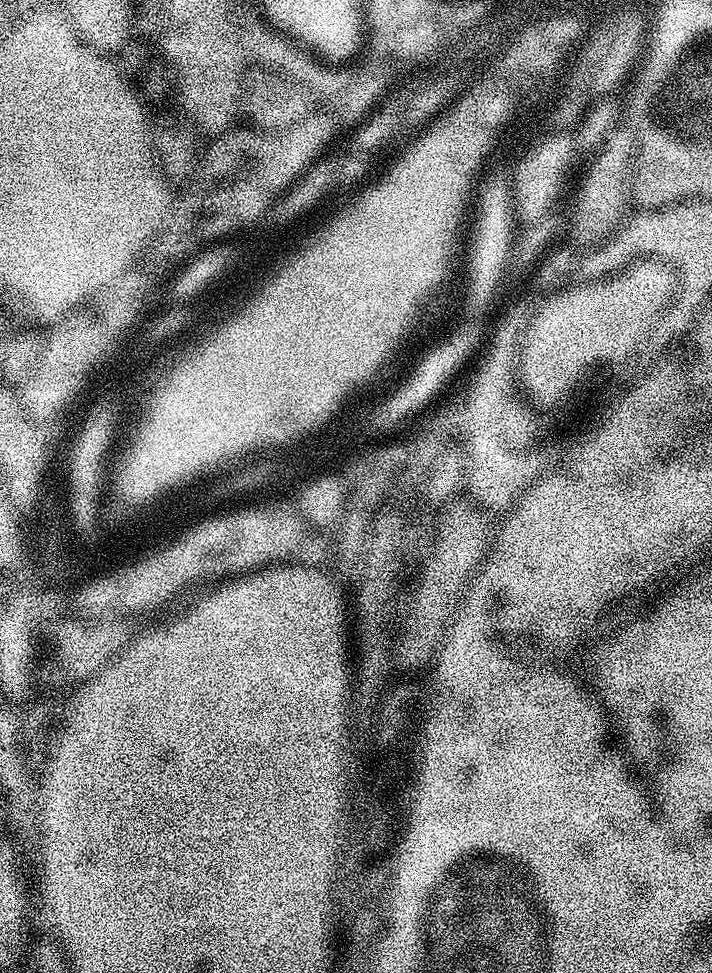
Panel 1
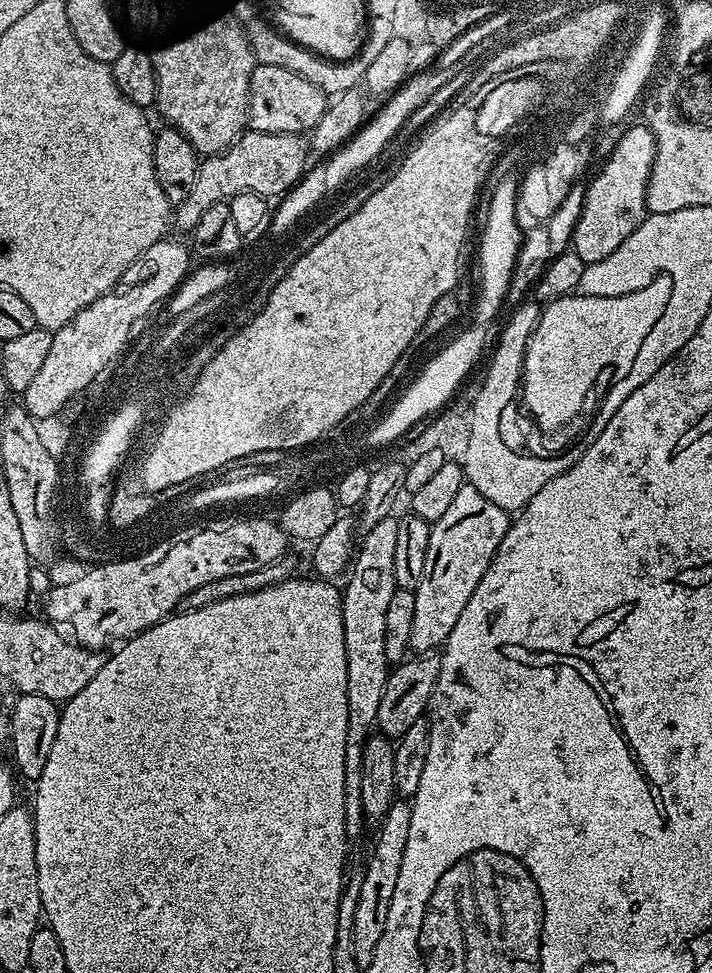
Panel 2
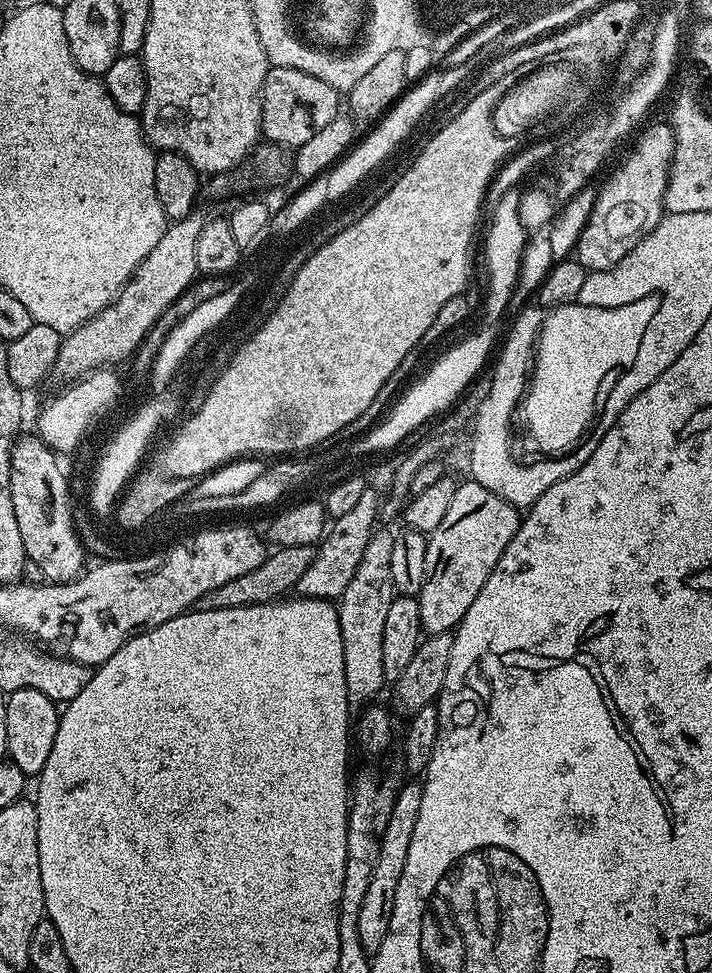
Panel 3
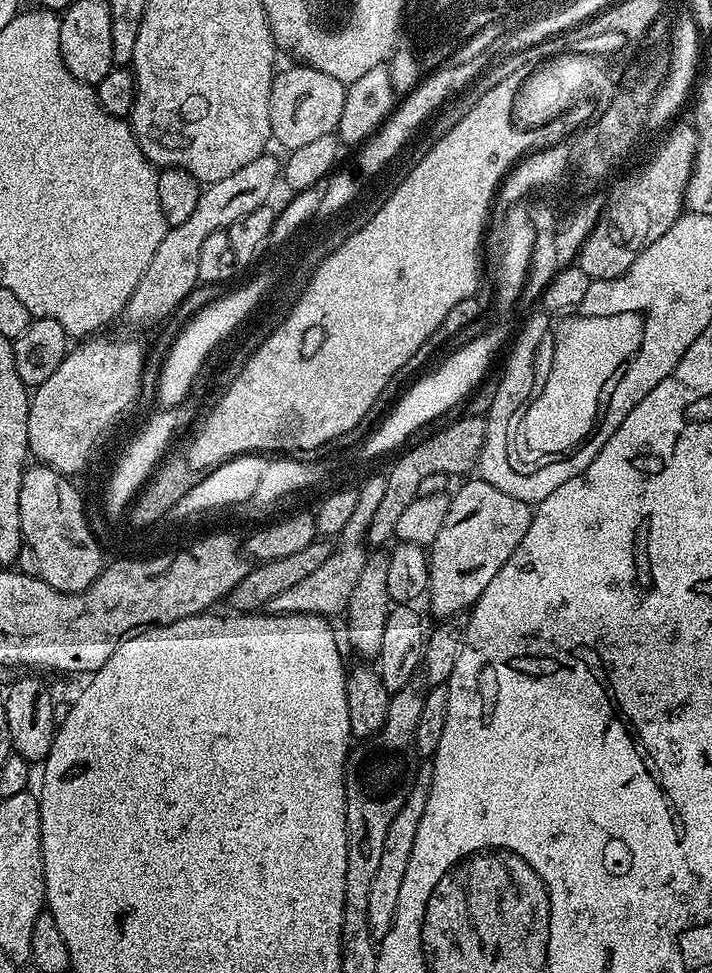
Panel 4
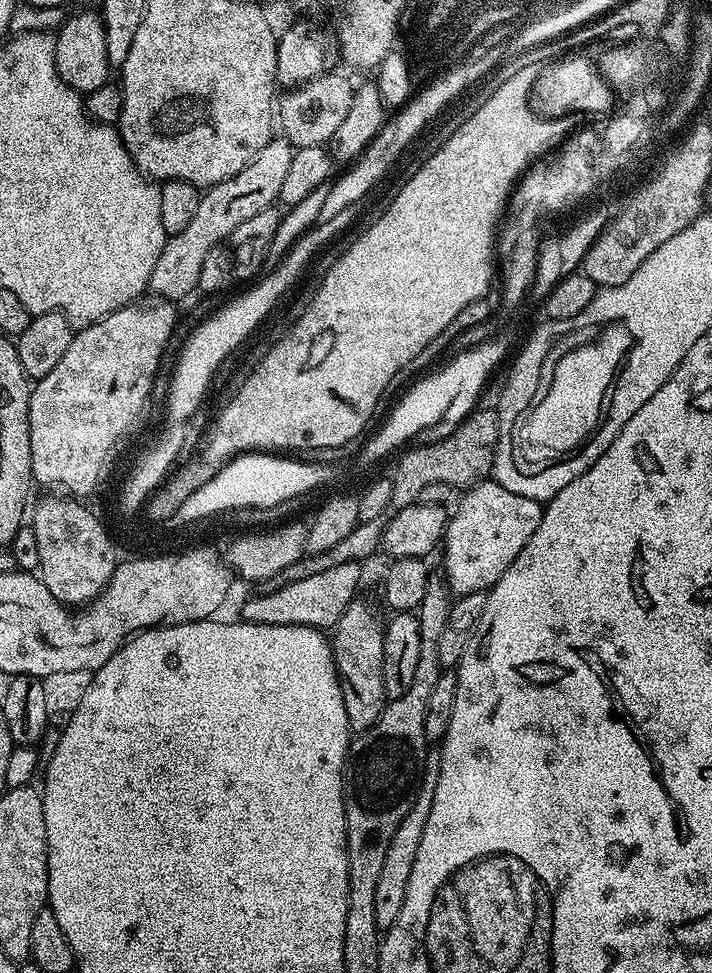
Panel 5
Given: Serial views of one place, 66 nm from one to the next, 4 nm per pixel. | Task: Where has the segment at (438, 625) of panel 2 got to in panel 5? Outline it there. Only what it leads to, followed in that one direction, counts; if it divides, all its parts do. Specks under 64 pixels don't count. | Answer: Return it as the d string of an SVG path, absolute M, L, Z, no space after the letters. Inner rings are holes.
M489 478L480 481L478 484L472 485L463 493L464 496L460 500L460 505L448 517L448 528L444 531L444 539L442 541L442 553L444 552L444 569L442 575L448 581L448 591L457 597L474 594L475 592L487 593L496 585L498 578L502 578L502 574L506 574L506 570L514 562L514 558L518 558L518 554L522 554L522 546L526 546L526 542L530 542L530 538L534 534L534 530L538 530L538 522L542 522L542 514L544 513L544 504L534 498L522 498L522 494L514 494L511 490L506 490L506 486L502 486L495 478Z

